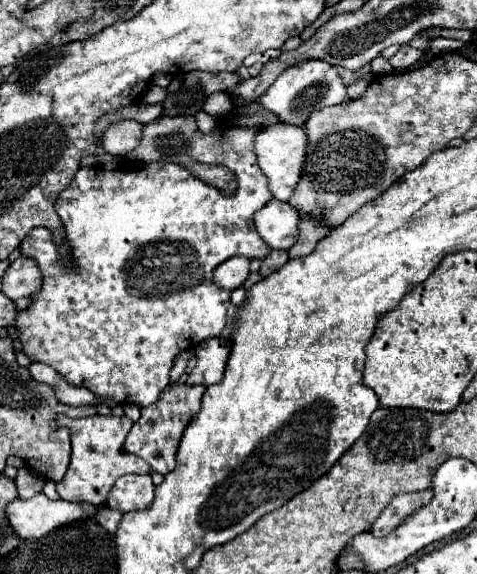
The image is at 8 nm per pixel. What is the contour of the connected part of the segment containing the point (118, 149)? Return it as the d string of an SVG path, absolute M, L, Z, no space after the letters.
M122 120L110 124L102 134L102 146L112 156L124 156L132 152L142 138L142 126L136 120Z

